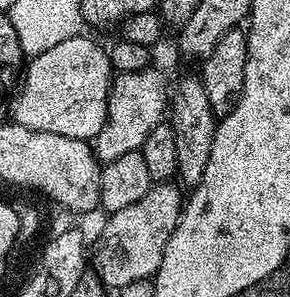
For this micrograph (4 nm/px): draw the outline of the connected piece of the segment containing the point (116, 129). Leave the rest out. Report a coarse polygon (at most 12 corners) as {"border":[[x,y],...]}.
{"border":[[156,68],[111,83],[107,119],[93,140],[106,164],[142,150],[169,110]]}

